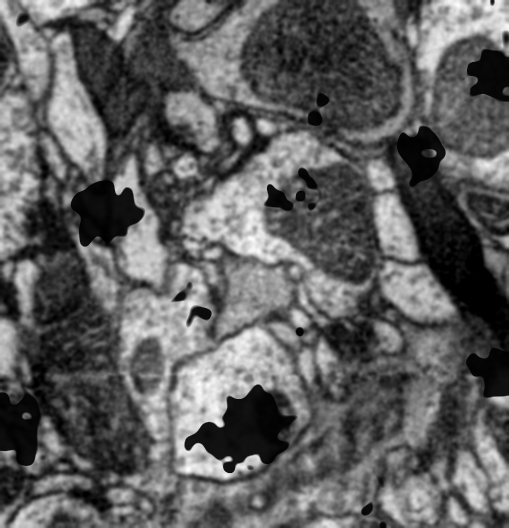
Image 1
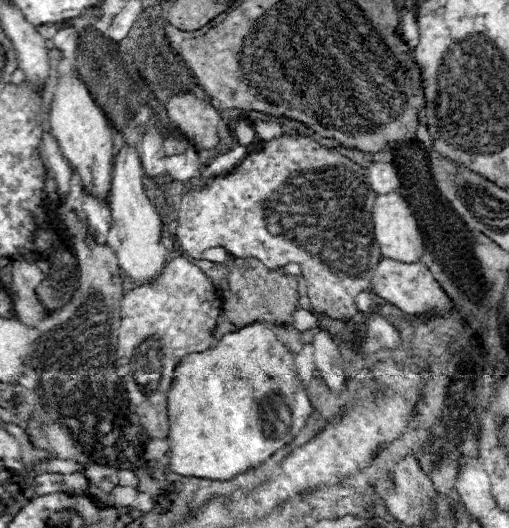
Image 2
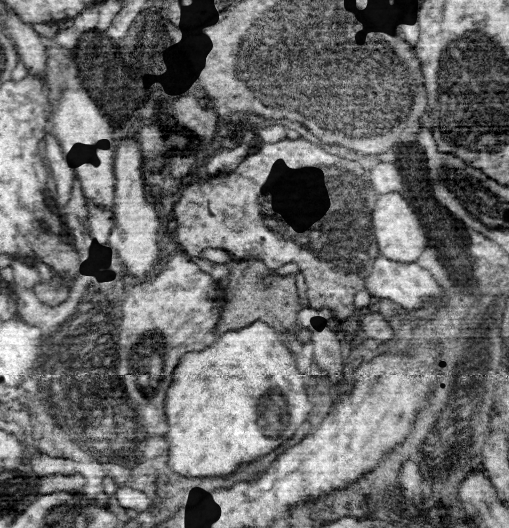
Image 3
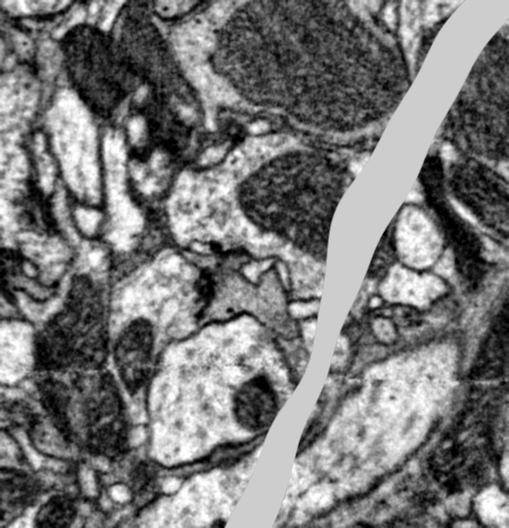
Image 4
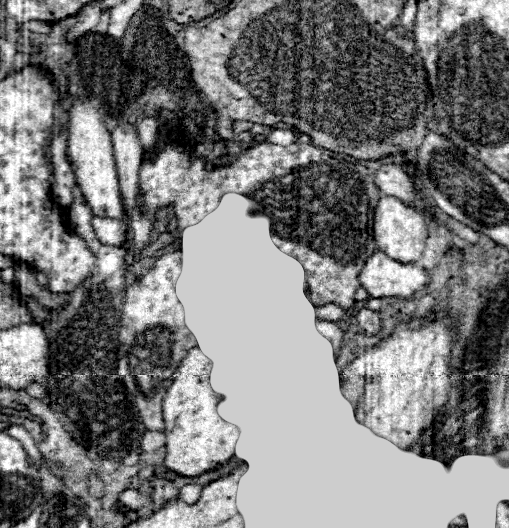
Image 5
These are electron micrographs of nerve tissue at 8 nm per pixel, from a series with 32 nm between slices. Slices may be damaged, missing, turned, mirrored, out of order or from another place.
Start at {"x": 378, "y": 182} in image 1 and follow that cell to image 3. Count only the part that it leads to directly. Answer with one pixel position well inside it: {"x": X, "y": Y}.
{"x": 384, "y": 177}

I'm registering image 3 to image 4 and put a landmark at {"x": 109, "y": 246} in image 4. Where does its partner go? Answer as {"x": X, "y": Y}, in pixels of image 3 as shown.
{"x": 122, "y": 252}

